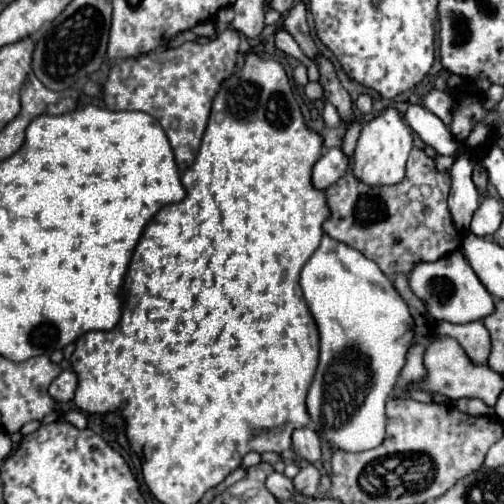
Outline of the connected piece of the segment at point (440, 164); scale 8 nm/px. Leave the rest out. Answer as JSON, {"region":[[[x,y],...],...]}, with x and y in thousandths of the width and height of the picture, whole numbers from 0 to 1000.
{"region":[[[849,292],[845,296],[845,304],[861,315],[861,327],[865,327],[865,339],[873,339],[873,343],[885,343],[889,335],[893,335],[893,327],[901,323],[901,312],[877,312],[877,308],[869,308],[857,292]]]}

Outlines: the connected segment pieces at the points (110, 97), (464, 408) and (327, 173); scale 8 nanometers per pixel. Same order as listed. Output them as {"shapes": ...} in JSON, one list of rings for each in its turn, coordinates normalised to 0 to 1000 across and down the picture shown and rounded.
{"shapes":[[[[448,58],[409,89],[365,85],[345,97],[302,101],[270,117],[246,117],[226,129],[206,165],[206,204],[230,220],[282,220],[317,240],[349,312],[357,339],[373,335],[397,292],[421,196],[437,165],[460,149],[472,109],[476,65]]],[[[909,792],[909,796],[901,796],[901,804],[917,819],[929,819],[929,823],[980,823],[980,812],[960,804],[960,796],[952,796],[952,792]]],[[[651,296],[635,312],[635,319],[623,327],[619,359],[627,375],[651,375],[663,367],[675,351],[683,351],[690,335],[690,308],[679,296]]]]}

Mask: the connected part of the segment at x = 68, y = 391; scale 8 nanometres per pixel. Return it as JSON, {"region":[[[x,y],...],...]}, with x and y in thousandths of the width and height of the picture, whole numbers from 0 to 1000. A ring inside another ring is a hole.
{"region":[[[123,736],[99,764],[99,784],[115,796],[115,800],[135,800],[147,792],[147,776],[155,768],[155,748],[147,736]]]}

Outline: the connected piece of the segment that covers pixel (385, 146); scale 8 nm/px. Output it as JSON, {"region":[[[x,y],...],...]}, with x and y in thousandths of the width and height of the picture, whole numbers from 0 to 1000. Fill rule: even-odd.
{"region":[[[770,216],[718,252],[718,264],[702,296],[698,343],[710,359],[722,359],[726,367],[738,371],[794,363],[806,347],[806,315],[813,296],[817,296],[817,260],[806,252],[786,216]]]}

